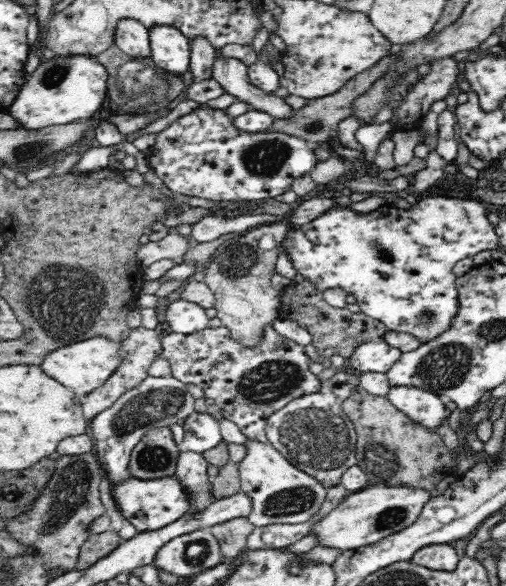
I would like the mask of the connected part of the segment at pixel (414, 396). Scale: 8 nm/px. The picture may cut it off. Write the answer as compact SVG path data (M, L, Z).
M390 386L386 396L397 409L429 428L436 429L449 415L444 398L418 387Z

